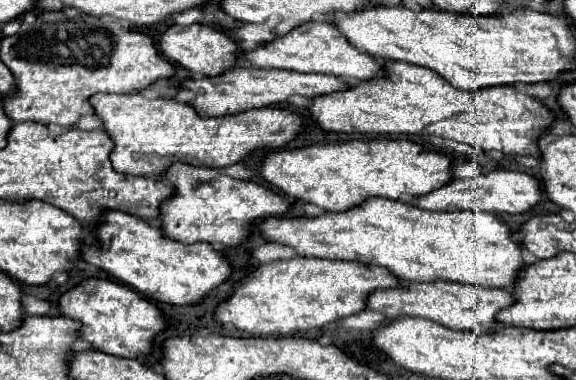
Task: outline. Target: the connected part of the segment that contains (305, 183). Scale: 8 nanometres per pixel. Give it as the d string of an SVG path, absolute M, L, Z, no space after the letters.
M350 140L270 152L262 164L262 178L278 186L286 196L316 204L328 212L346 212L374 196L390 200L418 198L446 186L452 182L452 158L412 140Z

